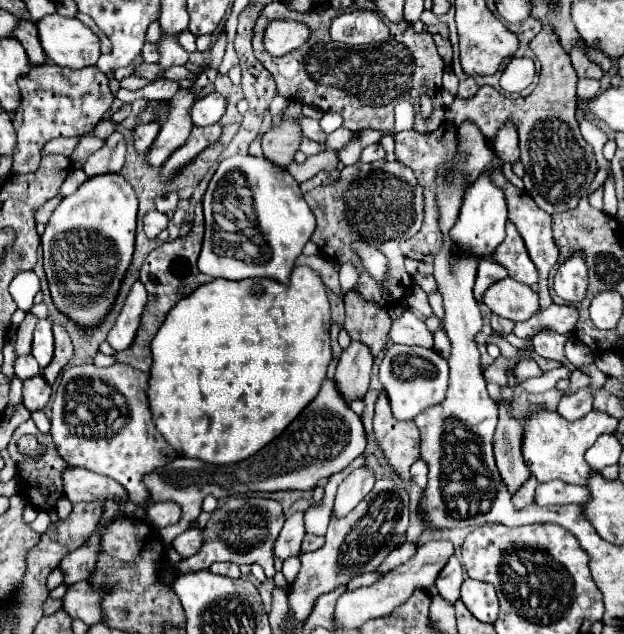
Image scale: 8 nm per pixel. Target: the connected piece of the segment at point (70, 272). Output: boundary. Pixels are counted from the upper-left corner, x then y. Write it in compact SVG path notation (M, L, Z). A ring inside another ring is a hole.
M101 174L85 180L73 196L61 200L61 204L51 214L45 232L41 236L43 246L43 266L49 282L49 292L55 308L73 320L79 328L91 330L99 328L107 314L111 312L121 282L127 268L131 266L135 250L135 228L137 228L137 196L119 174Z

